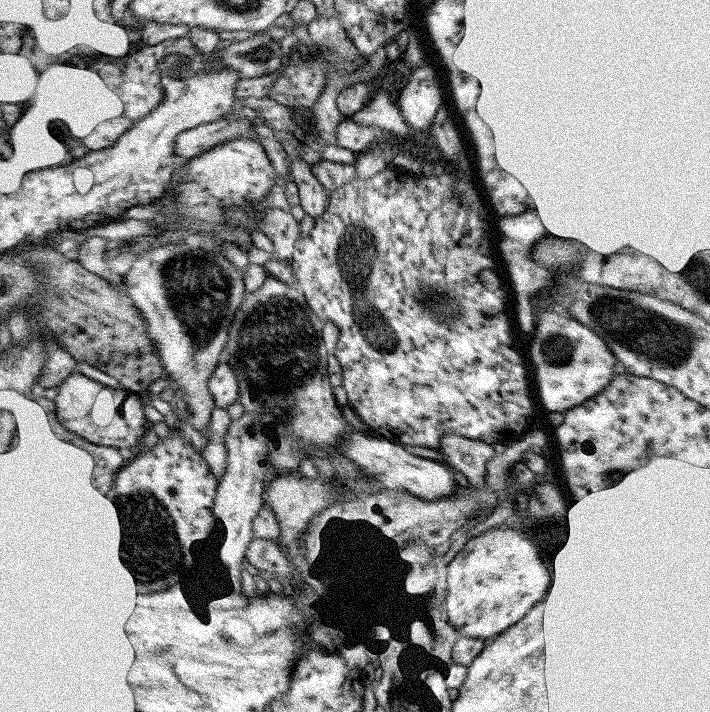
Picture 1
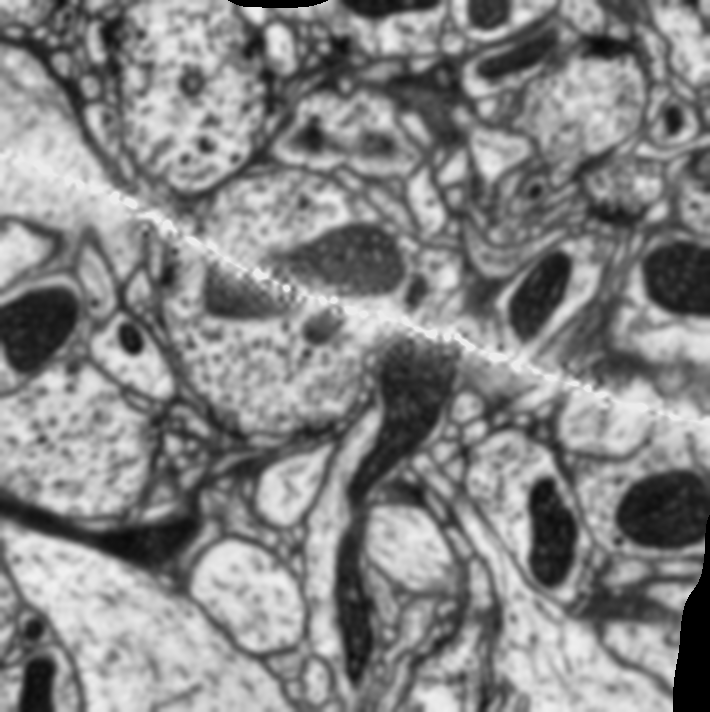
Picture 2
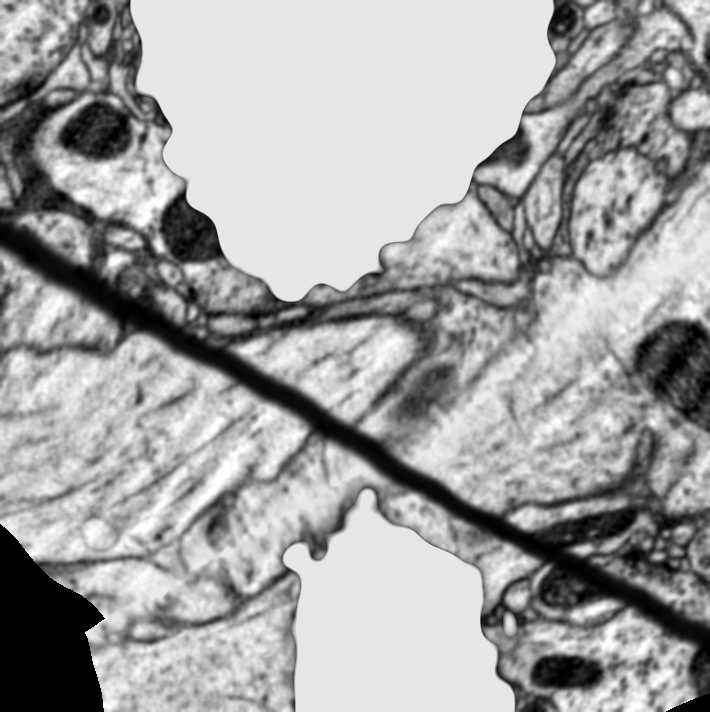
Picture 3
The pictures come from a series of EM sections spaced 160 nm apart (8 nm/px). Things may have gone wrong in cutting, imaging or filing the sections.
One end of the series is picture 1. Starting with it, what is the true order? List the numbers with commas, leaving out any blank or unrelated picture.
1, 2, 3

